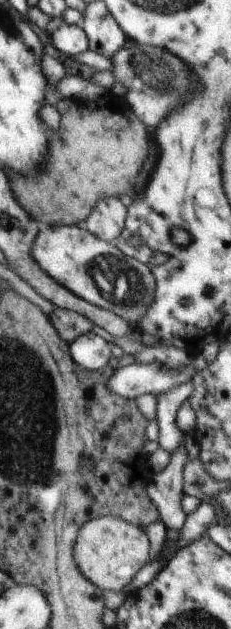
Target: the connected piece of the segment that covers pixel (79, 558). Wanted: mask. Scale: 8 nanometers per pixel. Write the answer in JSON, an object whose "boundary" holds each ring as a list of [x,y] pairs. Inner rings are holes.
{"boundary":[[[115,515],[96,516],[80,527],[79,535],[73,545],[73,559],[79,571],[93,585],[107,591],[121,591],[129,585],[135,574],[145,567],[149,560],[151,543],[139,522],[132,524]]]}

